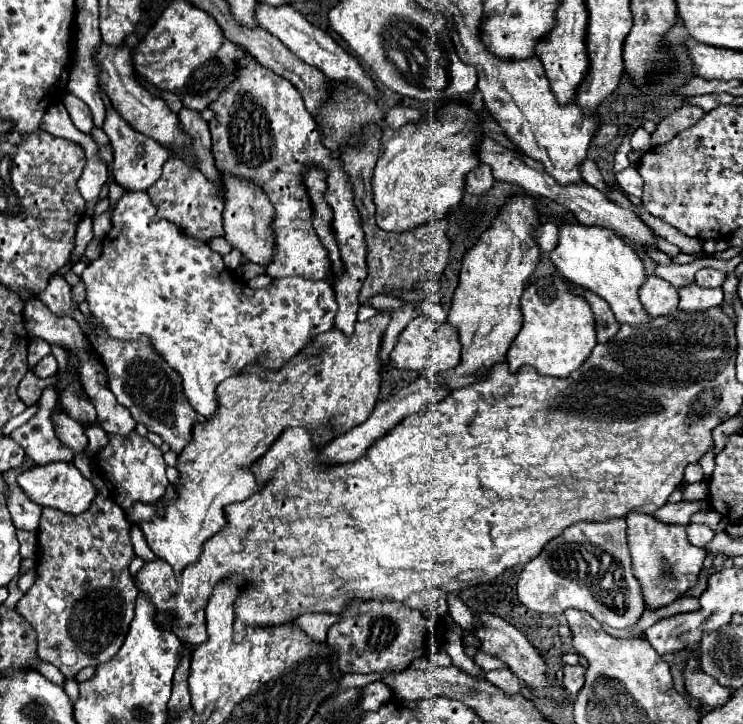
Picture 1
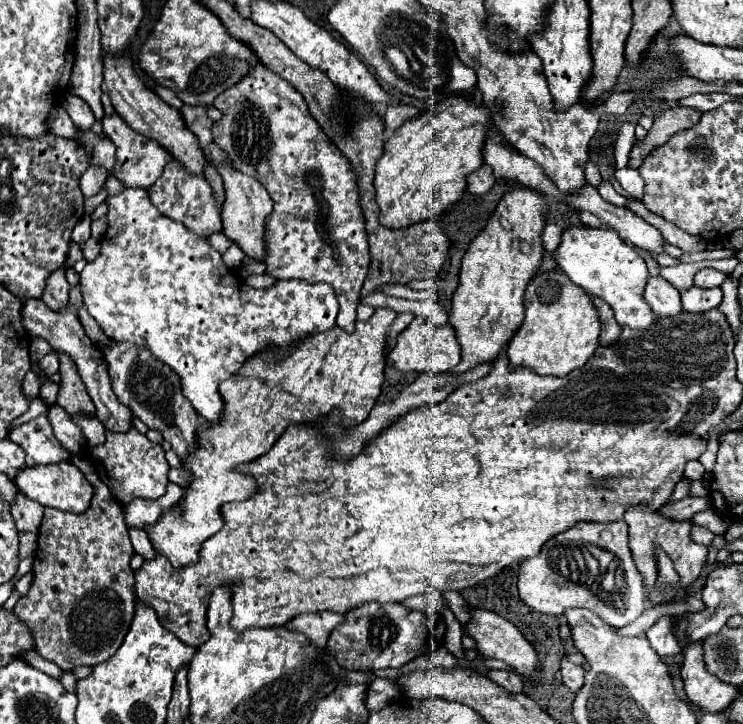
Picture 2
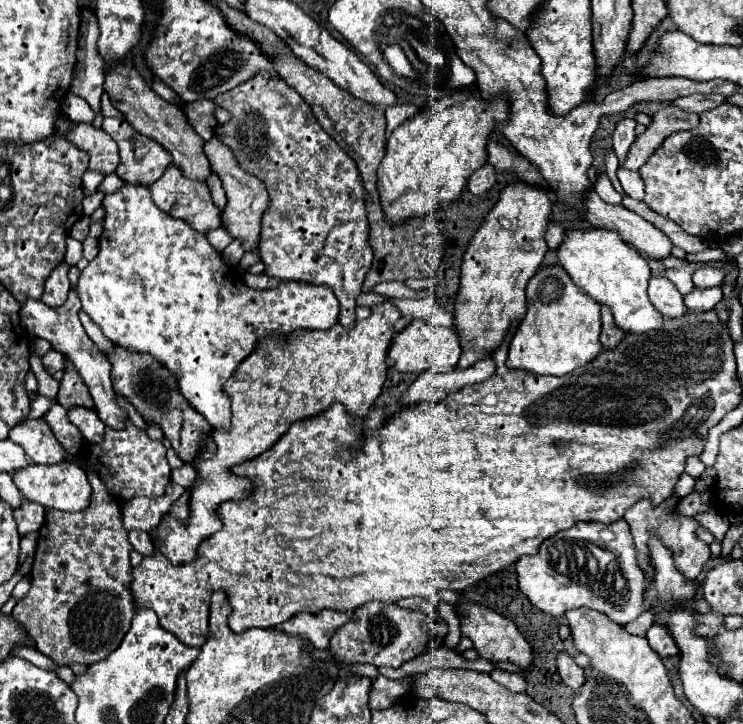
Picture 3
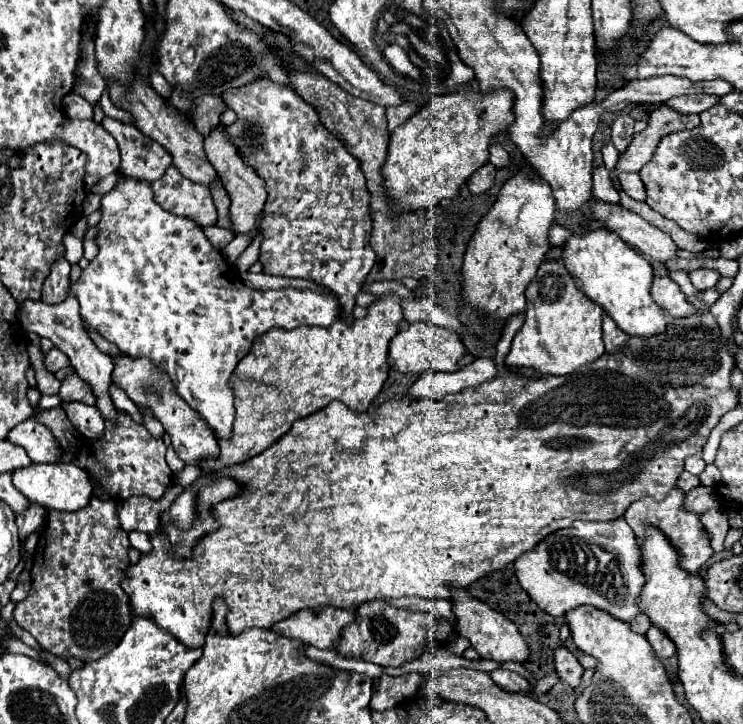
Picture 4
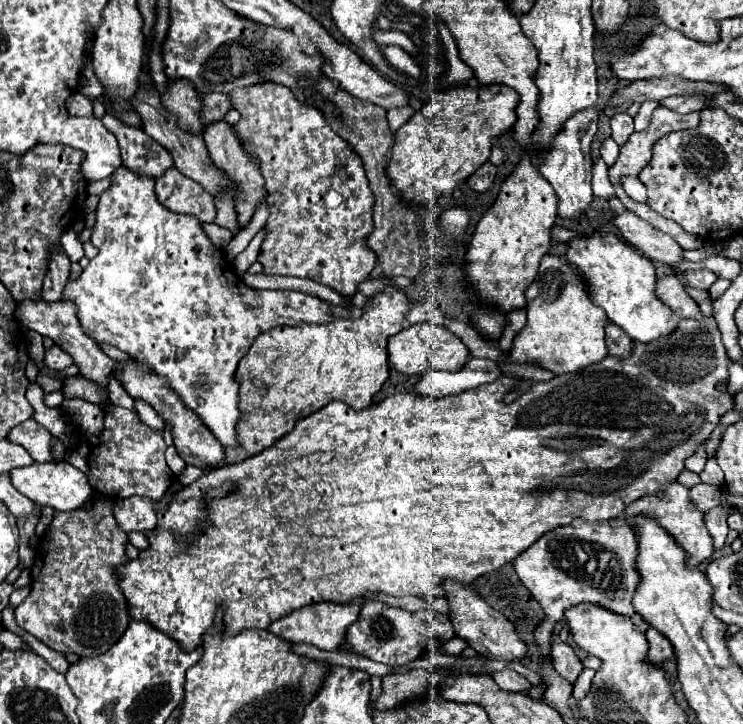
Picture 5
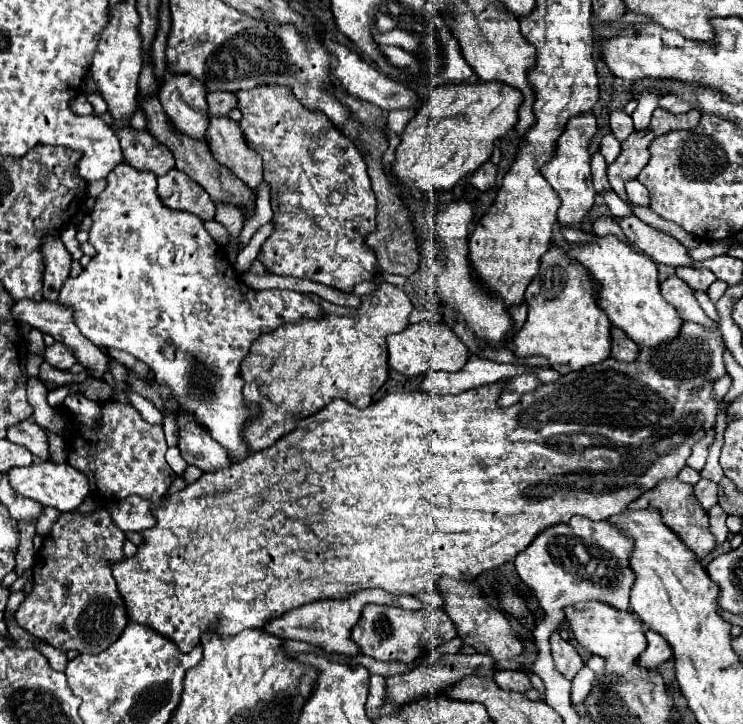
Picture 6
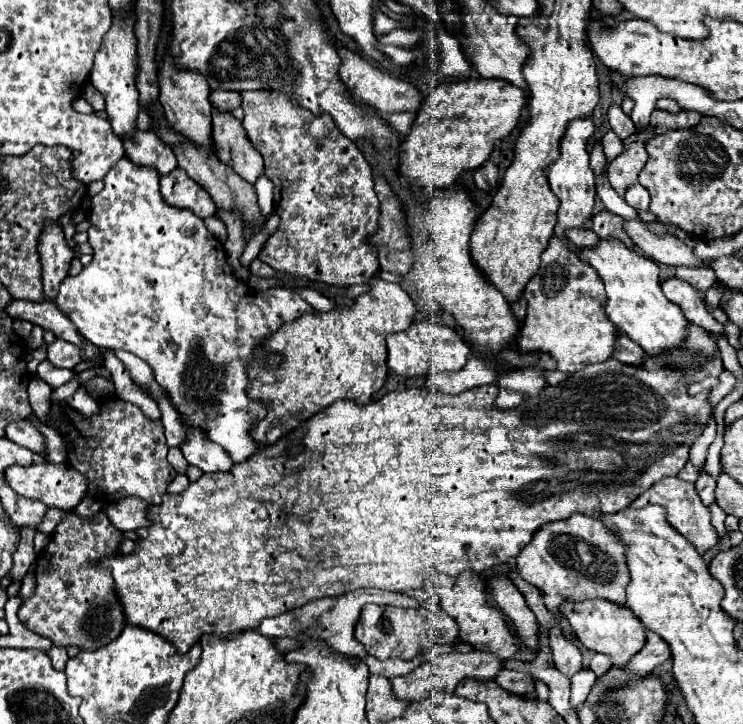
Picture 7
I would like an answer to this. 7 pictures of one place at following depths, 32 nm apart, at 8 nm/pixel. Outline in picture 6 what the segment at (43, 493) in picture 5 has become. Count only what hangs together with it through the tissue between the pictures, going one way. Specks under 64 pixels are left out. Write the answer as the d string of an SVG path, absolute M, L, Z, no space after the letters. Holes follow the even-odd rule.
M52 460L34 462L26 468L12 468L8 472L8 476L10 476L10 484L16 492L20 492L22 496L32 498L44 506L52 506L60 512L76 510L84 502L84 498L90 494L90 484L88 484L86 476L80 470L76 470L74 466L70 466L68 462L62 462L62 464L56 464Z

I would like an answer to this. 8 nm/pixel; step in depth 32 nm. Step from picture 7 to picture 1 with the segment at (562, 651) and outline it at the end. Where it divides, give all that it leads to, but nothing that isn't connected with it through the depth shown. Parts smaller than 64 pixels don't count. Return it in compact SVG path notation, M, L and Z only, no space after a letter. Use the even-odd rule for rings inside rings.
M564 666L564 680L562 680L562 684L570 692L572 698L584 686L584 674L586 674L584 666Z

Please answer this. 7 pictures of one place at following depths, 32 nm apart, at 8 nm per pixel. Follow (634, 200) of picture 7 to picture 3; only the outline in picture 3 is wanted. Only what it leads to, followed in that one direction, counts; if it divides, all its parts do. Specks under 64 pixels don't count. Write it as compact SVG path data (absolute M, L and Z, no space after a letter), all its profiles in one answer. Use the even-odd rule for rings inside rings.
M618 168L616 172L624 192L630 196L630 198L636 198L636 200L644 200L644 182L640 178L638 172L632 172L632 170L626 170L626 168Z

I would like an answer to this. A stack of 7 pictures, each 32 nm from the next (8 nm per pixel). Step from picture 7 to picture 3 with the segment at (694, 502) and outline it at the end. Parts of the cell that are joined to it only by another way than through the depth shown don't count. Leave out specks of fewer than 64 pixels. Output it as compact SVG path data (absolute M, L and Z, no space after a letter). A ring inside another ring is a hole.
M670 496L664 504L660 506L654 506L650 500L640 500L636 502L632 508L626 510L624 514L624 520L628 522L630 526L630 532L632 532L632 540L634 540L634 550L636 550L636 558L638 558L638 566L640 570L644 572L646 580L652 580L654 578L654 570L652 570L652 564L650 564L650 558L648 558L648 542L650 538L658 538L674 556L674 562L676 562L676 568L680 570L680 574L684 574L686 580L696 580L696 576L702 572L702 566L706 564L706 560L710 558L710 548L708 544L704 544L702 540L696 540L696 528L700 526L694 518L686 518L686 516L678 516L674 514L674 506L678 504L678 498Z

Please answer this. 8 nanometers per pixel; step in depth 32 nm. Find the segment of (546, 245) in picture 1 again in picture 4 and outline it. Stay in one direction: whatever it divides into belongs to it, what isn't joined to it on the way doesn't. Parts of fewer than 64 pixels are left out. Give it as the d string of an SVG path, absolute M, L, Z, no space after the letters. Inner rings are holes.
M552 224L550 232L548 232L548 242L550 242L550 246L562 246L568 240L568 236L570 236L570 232L566 228Z

